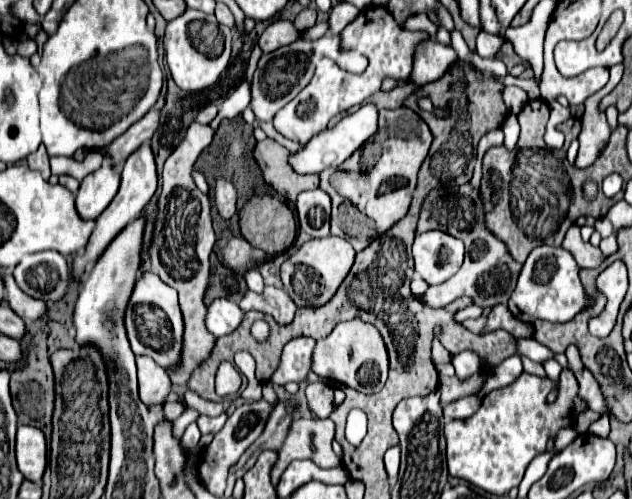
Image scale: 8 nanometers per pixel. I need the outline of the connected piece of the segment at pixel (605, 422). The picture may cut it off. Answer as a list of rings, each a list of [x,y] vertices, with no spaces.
[[[601,416],[597,421],[593,422],[588,430],[598,437],[607,438],[610,432],[610,418],[609,416]]]

